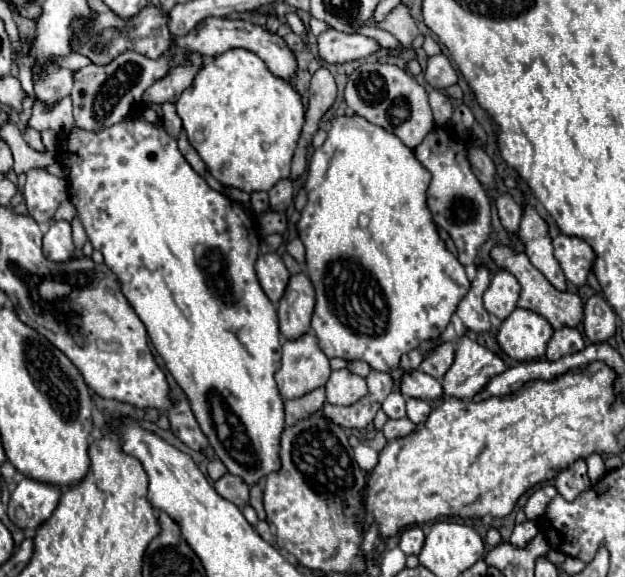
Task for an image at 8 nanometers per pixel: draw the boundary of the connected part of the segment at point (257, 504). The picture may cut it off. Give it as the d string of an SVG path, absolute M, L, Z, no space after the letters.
M259 484L250 487L250 505L255 509L260 520L266 519L266 513L262 502L262 489Z

